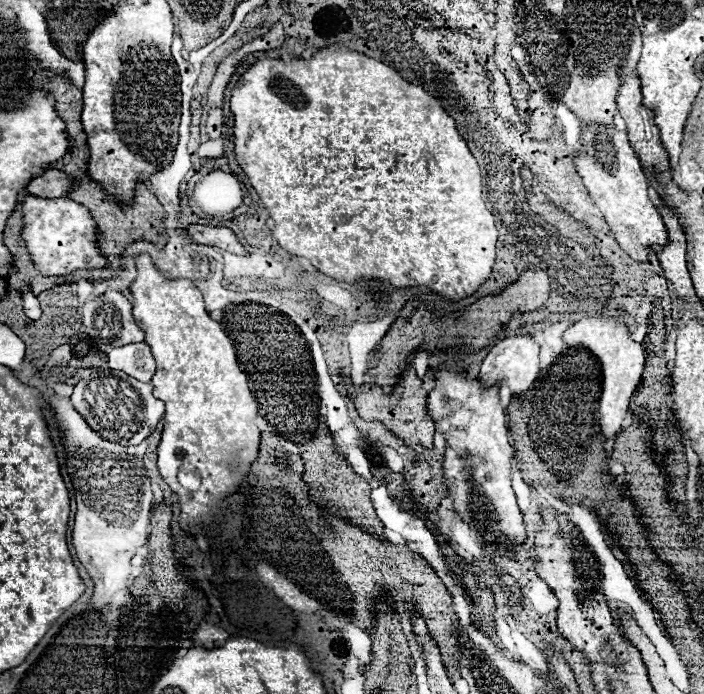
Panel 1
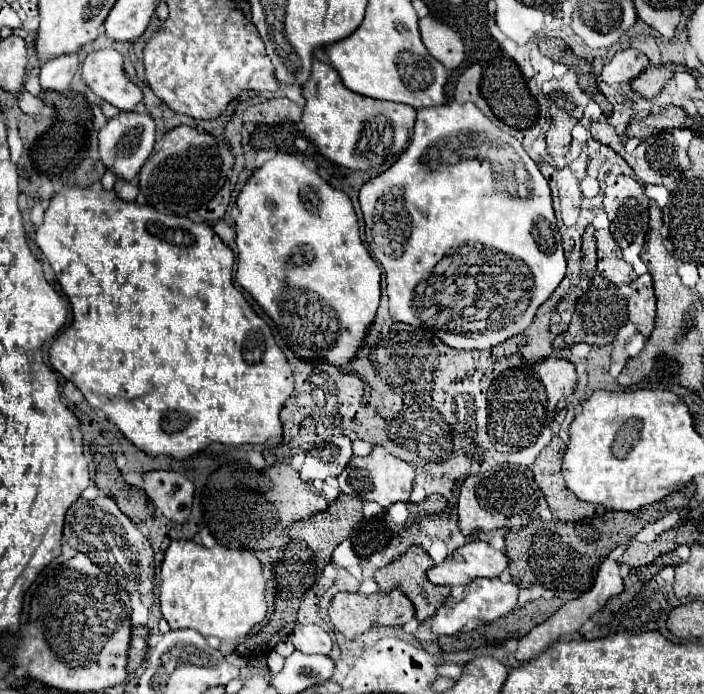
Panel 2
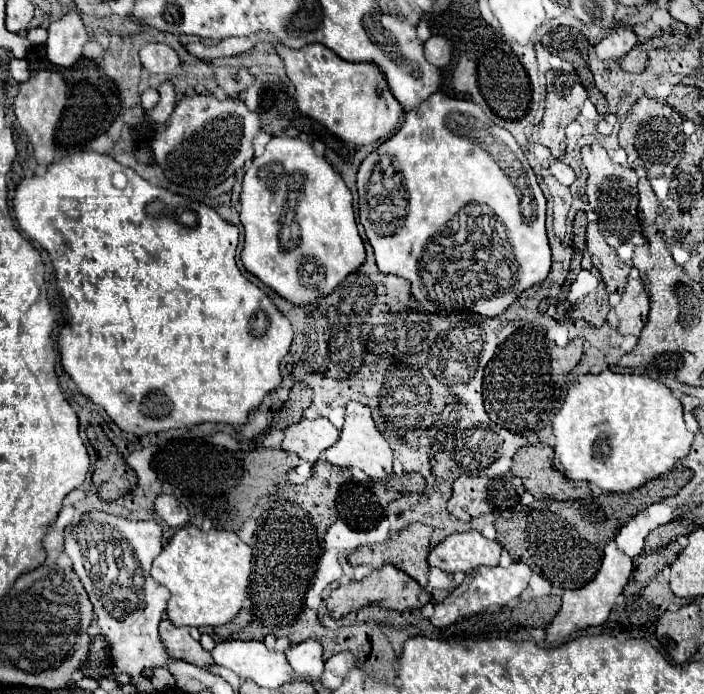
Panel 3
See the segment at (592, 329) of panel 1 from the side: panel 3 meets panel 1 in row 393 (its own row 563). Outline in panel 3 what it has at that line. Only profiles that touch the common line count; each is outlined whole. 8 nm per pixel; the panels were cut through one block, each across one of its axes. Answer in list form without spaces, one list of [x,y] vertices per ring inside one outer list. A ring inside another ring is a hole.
[[[608,542],[604,546],[604,554],[602,554],[602,564],[598,574],[594,576],[594,580],[590,580],[584,588],[564,588],[562,594],[562,608],[558,610],[558,614],[554,616],[554,620],[550,622],[550,626],[546,628],[546,640],[548,642],[560,642],[564,640],[570,632],[580,630],[580,628],[588,628],[588,626],[598,626],[602,622],[606,622],[616,598],[622,594],[624,586],[628,584],[628,578],[634,570],[632,558],[626,556],[622,550],[618,550],[616,542]]]

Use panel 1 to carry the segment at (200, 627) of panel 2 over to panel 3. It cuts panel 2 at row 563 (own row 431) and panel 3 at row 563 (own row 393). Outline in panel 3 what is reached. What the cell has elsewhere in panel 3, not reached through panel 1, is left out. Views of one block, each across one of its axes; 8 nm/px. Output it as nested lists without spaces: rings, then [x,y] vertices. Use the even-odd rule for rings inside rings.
[[[188,524],[174,532],[152,564],[156,582],[170,590],[168,616],[176,626],[220,626],[230,622],[240,608],[252,609],[247,594],[252,550],[236,532],[212,528],[208,532]]]

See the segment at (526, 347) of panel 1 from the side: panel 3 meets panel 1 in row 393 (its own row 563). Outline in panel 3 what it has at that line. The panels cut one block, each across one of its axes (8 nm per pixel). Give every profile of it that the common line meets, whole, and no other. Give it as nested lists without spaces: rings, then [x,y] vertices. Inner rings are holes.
[[[512,562],[508,568],[480,566],[480,568],[472,570],[470,574],[466,574],[464,582],[458,588],[454,588],[442,602],[436,604],[436,610],[434,610],[434,616],[430,618],[430,622],[434,626],[442,628],[442,626],[454,624],[458,618],[480,612],[484,606],[502,606],[502,604],[518,598],[526,590],[530,576],[532,576],[532,568],[524,562]]]

